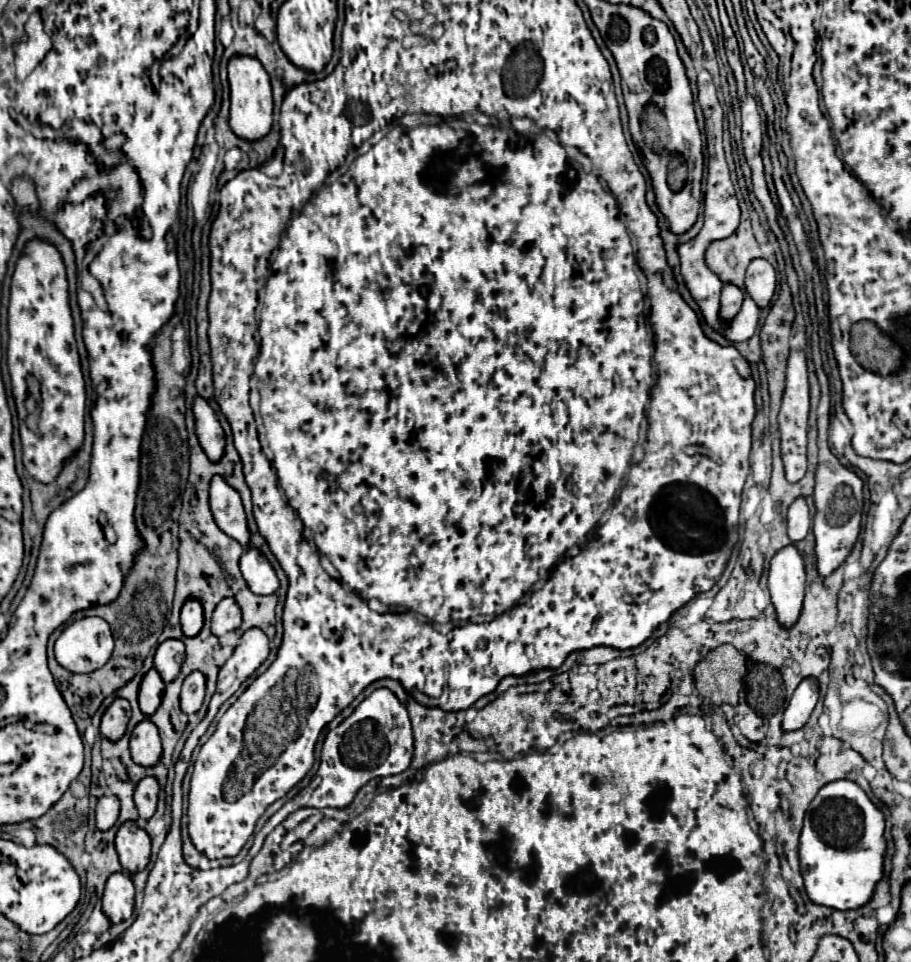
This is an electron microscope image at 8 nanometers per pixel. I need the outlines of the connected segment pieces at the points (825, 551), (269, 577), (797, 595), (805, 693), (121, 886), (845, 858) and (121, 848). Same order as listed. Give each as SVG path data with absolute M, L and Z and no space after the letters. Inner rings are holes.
M820 359L814 361L816 375L822 387L822 397L818 405L818 467L816 467L816 487L814 487L814 505L816 505L816 517L814 517L814 535L816 535L816 555L818 555L818 573L822 577L830 575L834 569L838 569L848 553L852 551L858 533L860 533L860 521L862 521L862 507L864 507L864 495L862 495L862 479L846 469L828 447L828 421L830 421L830 391L828 391L828 377L822 369Z
M248 547L240 557L240 571L252 593L268 595L278 589L278 577L268 559L254 547Z
M794 545L780 549L770 561L768 589L776 607L780 627L794 627L802 613L806 590L804 561Z
M804 679L796 687L796 691L794 691L794 695L792 695L786 711L784 711L782 731L788 733L788 731L802 729L806 725L808 717L812 715L816 703L818 703L818 681Z
M114 873L106 881L102 907L112 923L128 919L134 911L134 885L128 873Z
M848 779L824 785L804 817L800 835L800 871L810 901L848 911L866 905L882 877L884 815L868 795Z
M126 821L116 833L116 853L126 871L142 871L150 861L150 837L134 821Z

